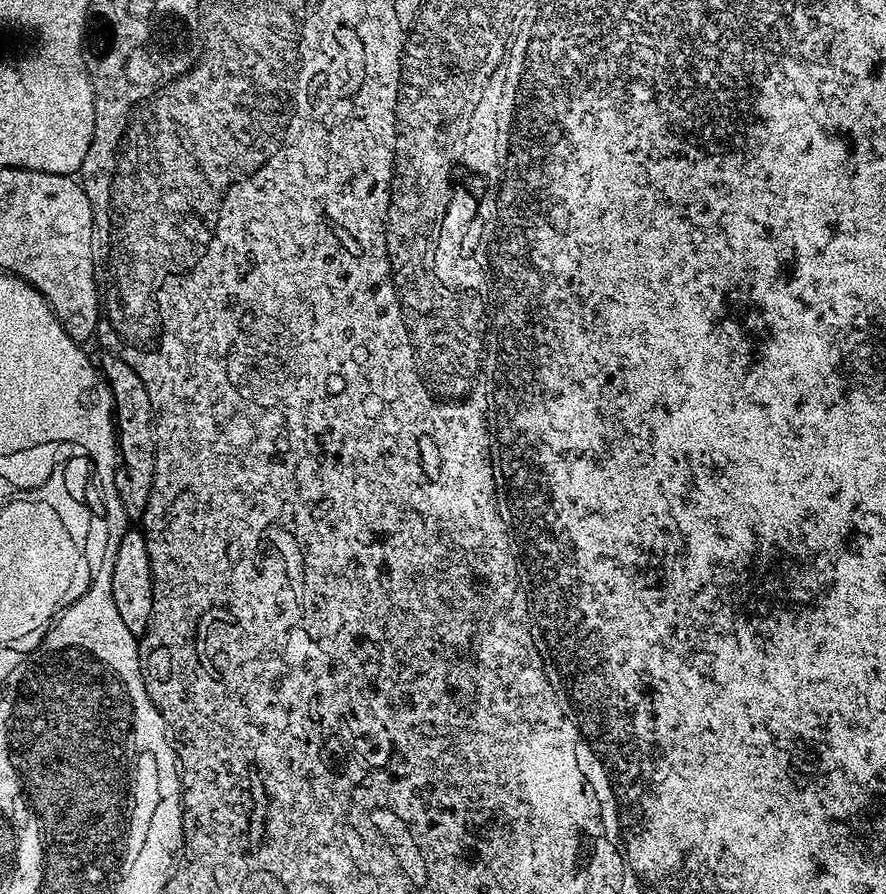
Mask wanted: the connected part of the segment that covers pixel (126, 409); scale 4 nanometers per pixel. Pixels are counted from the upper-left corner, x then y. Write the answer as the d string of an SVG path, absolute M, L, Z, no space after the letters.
M104 354L98 360L98 368L112 391L114 405L114 428L118 433L118 460L122 465L116 469L116 489L120 504L147 504L152 493L152 483L156 473L156 437L153 432L154 413L150 394L146 394L146 386L142 378L126 362L117 356Z

